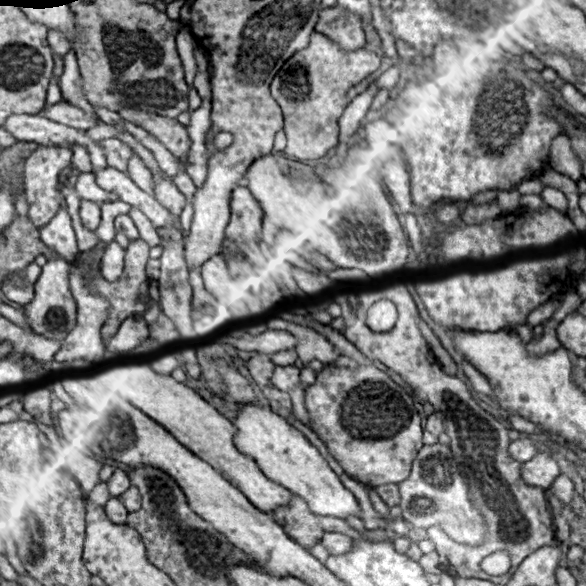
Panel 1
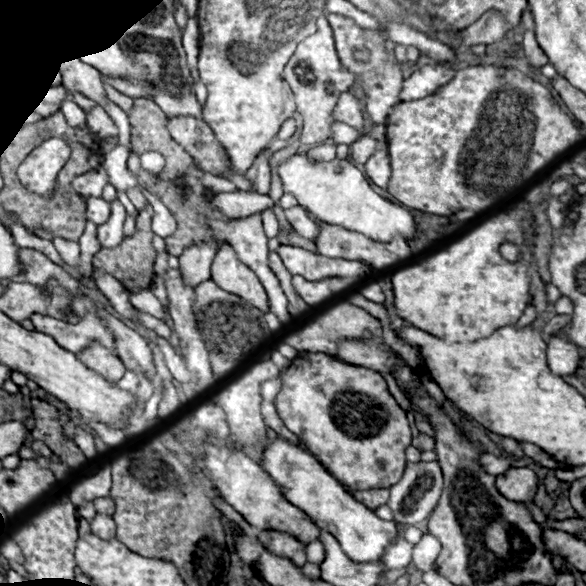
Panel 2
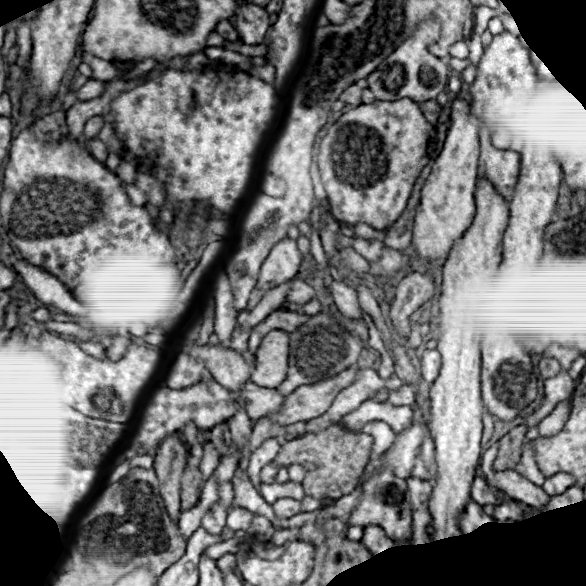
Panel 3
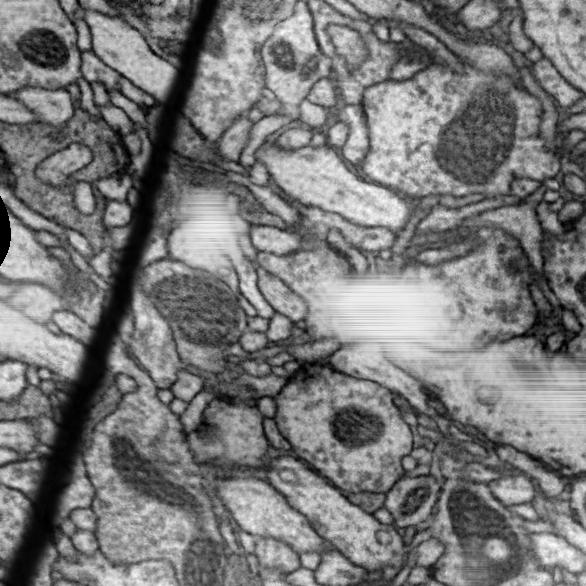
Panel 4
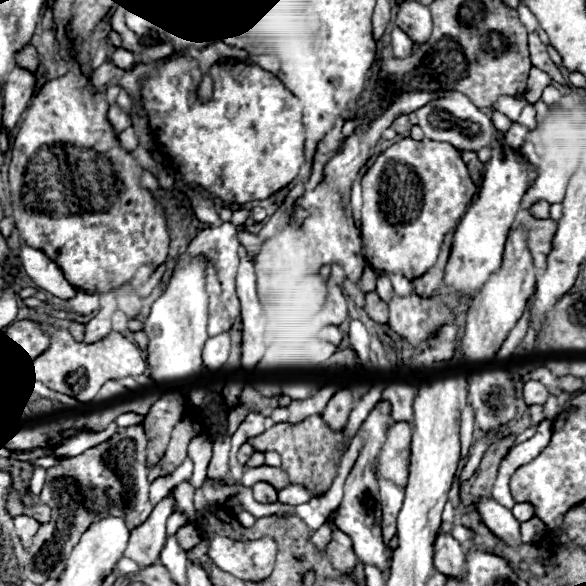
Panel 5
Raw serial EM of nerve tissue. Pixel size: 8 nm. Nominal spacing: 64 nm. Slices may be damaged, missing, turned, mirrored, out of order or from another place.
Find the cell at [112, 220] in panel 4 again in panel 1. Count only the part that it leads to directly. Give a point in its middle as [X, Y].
[90, 212]

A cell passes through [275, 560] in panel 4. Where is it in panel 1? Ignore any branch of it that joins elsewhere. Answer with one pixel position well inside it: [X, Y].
[298, 520]

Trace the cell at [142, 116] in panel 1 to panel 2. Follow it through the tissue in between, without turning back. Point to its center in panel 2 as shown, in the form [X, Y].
[198, 139]

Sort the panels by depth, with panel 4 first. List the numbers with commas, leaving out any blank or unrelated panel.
4, 2, 5, 3, 1

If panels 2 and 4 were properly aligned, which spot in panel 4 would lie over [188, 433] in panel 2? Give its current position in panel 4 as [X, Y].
[182, 445]

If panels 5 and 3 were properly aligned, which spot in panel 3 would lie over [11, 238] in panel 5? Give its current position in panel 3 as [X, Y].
[9, 261]

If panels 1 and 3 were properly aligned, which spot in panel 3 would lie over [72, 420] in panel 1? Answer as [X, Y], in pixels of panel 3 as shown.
[504, 418]

